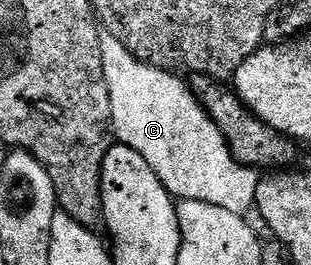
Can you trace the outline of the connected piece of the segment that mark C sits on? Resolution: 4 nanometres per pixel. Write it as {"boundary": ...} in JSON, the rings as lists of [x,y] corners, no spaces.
{"boundary":[[[100,32],[100,51],[104,63],[104,79],[108,83],[112,99],[115,138],[121,144],[132,147],[132,151],[140,151],[140,155],[144,155],[144,159],[154,169],[155,175],[162,180],[162,186],[178,201],[216,203],[224,207],[224,211],[249,214],[249,209],[251,212],[255,208],[259,170],[249,165],[241,165],[234,158],[225,135],[206,114],[206,108],[192,92],[191,86],[187,82],[185,85],[178,78],[181,76],[175,75],[169,69],[158,69],[155,65],[146,65],[143,61],[136,60],[117,32]]]}

